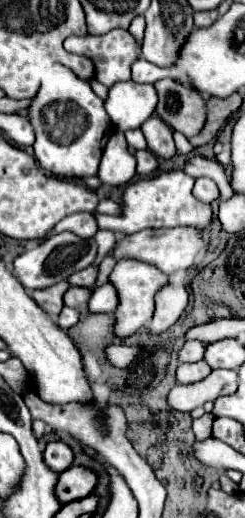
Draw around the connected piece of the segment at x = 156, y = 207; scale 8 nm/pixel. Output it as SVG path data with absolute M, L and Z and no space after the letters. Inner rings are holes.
M181 169L165 171L155 177L137 179L135 183L127 185L123 199L121 199L121 213L119 215L101 215L93 212L99 227L109 229L113 233L133 234L143 229L159 229L159 227L195 227L201 229L201 233L207 237L211 233L213 223L213 211L209 203L197 201L191 193L193 189L193 177L185 175ZM105 217L113 217L115 225L107 225Z

